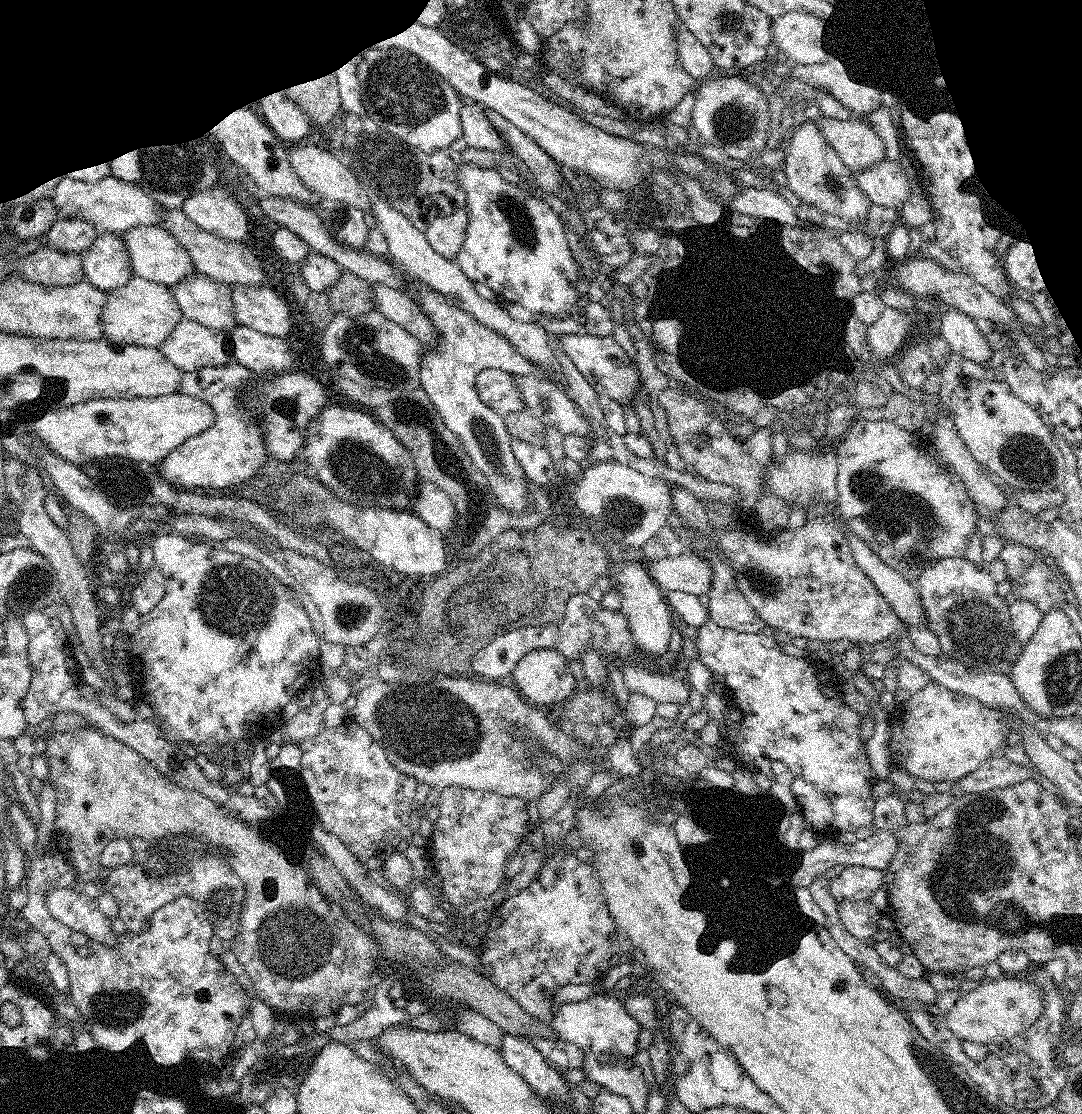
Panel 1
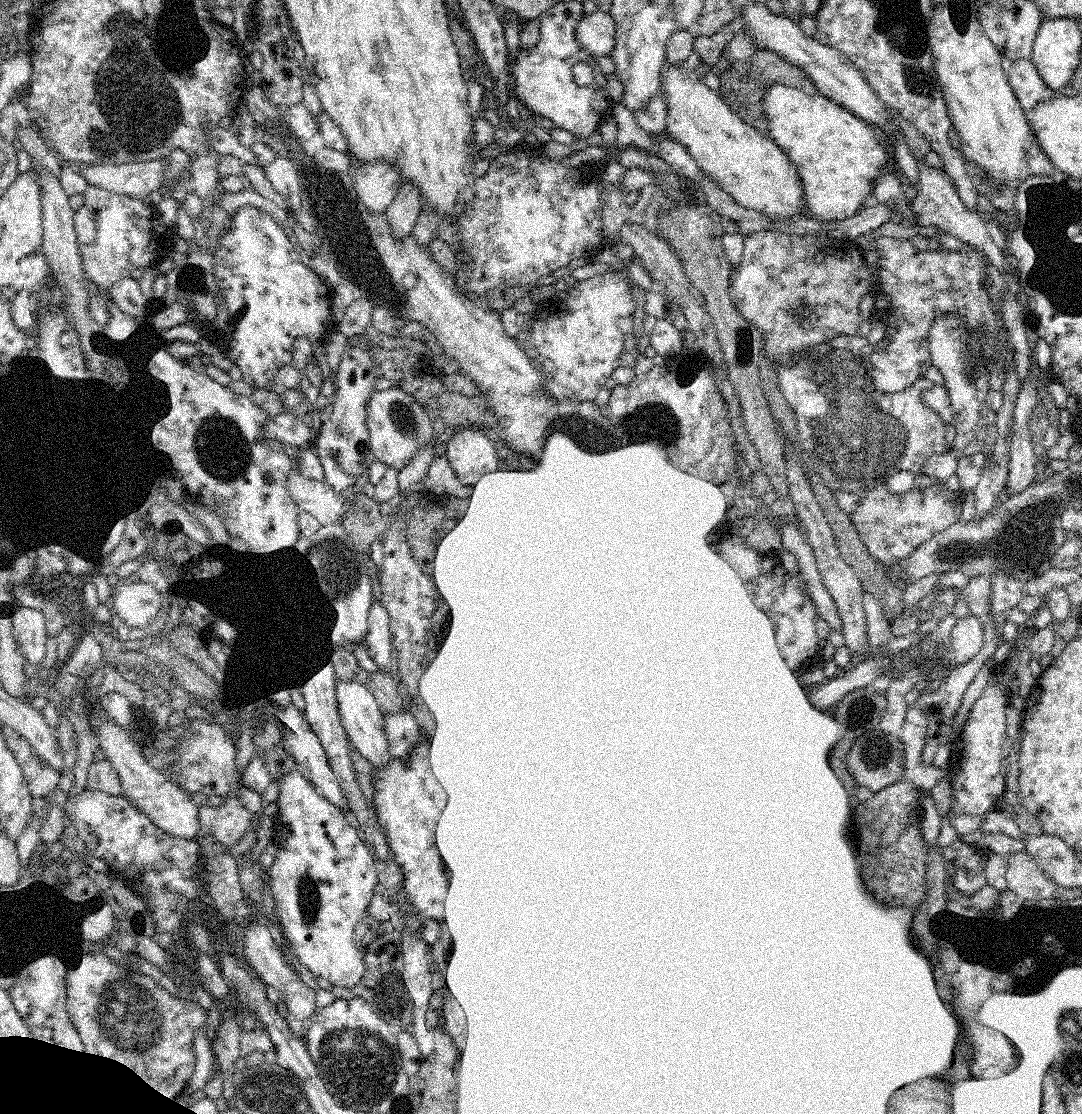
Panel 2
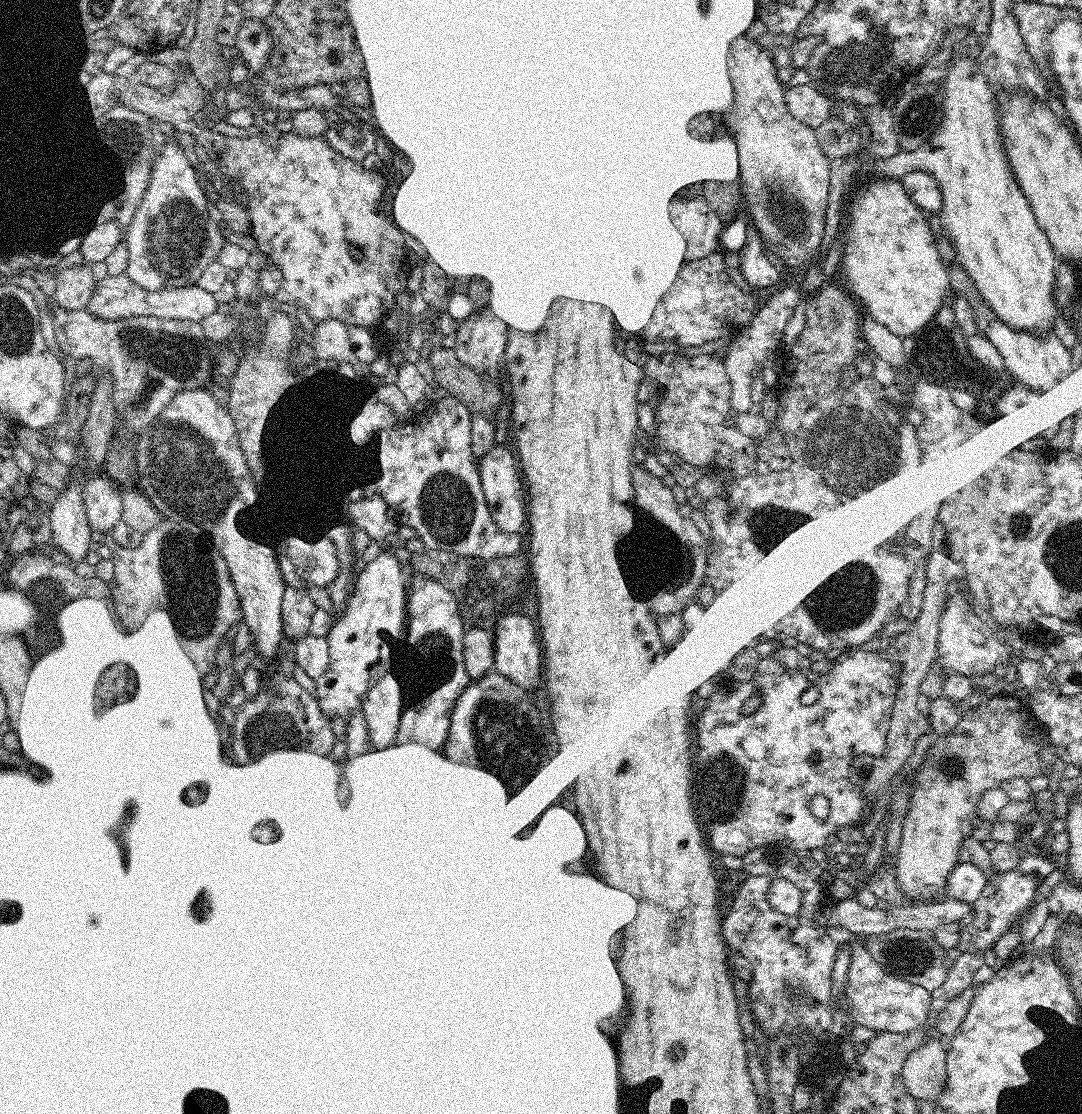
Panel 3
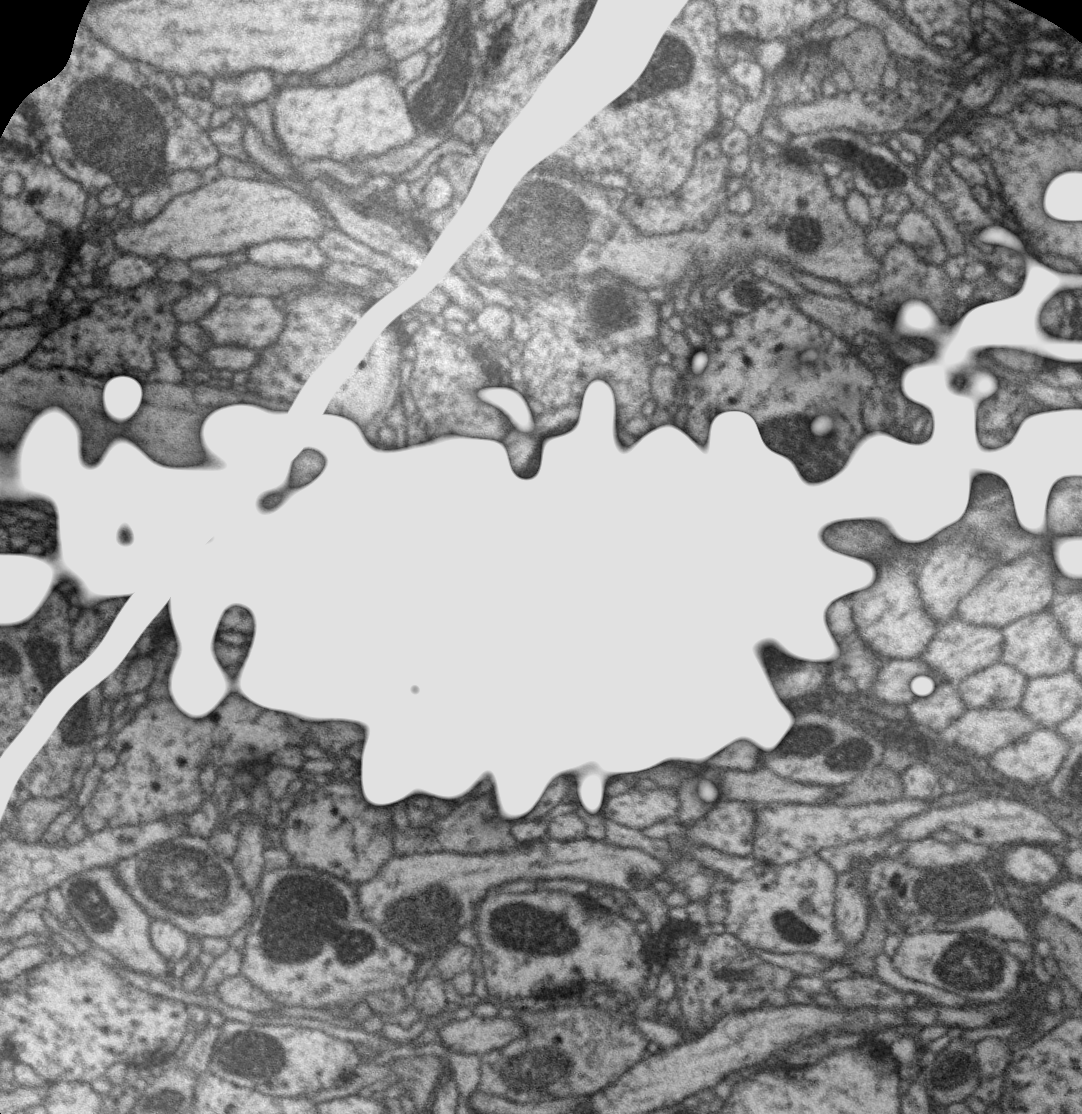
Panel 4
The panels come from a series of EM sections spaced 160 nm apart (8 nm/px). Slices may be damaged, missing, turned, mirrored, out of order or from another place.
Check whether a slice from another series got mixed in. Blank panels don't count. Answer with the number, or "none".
none

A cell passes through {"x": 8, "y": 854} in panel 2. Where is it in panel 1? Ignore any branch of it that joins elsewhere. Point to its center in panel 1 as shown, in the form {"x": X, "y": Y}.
{"x": 859, "y": 147}

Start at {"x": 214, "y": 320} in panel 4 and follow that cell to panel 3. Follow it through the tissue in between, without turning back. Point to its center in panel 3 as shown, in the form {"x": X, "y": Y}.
{"x": 689, "y": 228}

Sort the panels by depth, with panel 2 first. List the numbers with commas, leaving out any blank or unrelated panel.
2, 1, 4, 3

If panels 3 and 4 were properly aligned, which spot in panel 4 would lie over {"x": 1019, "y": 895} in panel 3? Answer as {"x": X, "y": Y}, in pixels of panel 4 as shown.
{"x": 947, "y": 185}

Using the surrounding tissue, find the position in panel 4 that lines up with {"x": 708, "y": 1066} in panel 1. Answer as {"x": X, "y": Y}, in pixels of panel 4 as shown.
{"x": 104, "y": 351}

